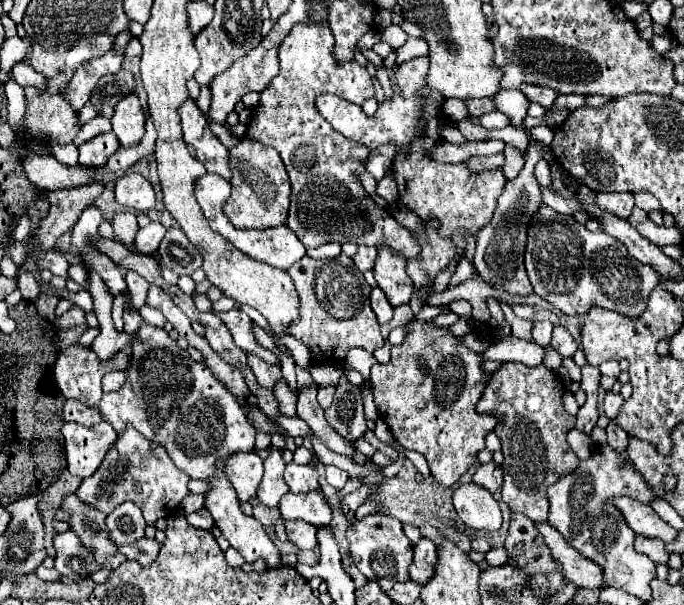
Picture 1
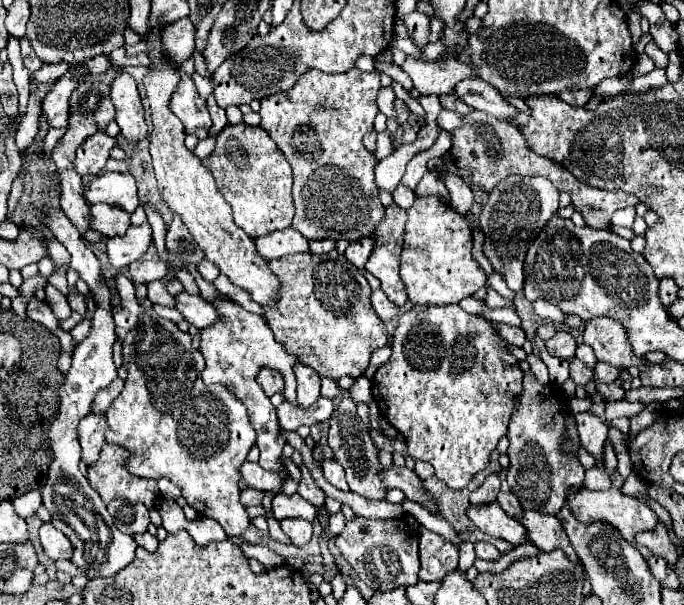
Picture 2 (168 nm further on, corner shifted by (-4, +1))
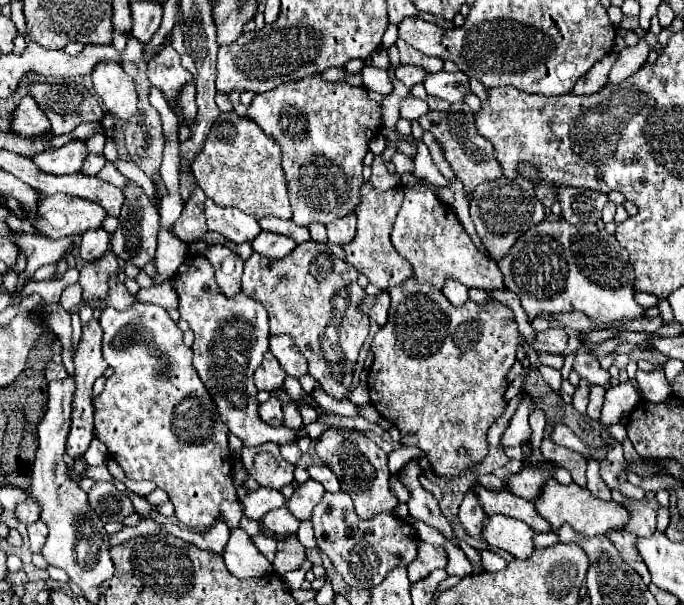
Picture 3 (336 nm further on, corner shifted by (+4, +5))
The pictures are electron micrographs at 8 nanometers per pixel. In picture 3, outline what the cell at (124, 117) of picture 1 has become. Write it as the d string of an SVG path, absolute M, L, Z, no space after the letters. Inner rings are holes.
M100 62L92 72L92 84L114 118L130 120L136 114L134 82L118 62Z

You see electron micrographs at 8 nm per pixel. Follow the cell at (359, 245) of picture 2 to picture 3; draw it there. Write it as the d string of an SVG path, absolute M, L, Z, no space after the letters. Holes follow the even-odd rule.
M352 214L352 216L340 218L340 220L332 222L332 224L328 224L326 230L328 230L328 242L330 244L344 246L356 236L356 216Z

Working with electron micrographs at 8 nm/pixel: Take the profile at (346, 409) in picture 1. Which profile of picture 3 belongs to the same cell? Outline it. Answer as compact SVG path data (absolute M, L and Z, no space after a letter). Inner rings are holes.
M328 428L318 444L316 452L322 458L322 462L332 468L334 474L340 476L340 486L346 494L350 494L354 508L360 518L372 518L380 512L392 512L398 500L392 496L388 488L390 470L386 464L386 452L382 452L372 440L364 436L364 432L358 430L340 430L340 428Z

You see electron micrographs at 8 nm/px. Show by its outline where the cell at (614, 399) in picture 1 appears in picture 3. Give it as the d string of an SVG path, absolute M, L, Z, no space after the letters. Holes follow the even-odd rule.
M582 346L576 352L576 360L574 360L574 370L580 374L580 378L588 380L590 384L598 384L602 388L608 388L610 384L610 374L608 370L604 370L598 360L588 352L586 346Z

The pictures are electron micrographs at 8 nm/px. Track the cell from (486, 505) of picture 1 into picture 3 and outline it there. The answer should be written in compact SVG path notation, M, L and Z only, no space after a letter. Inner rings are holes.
M502 514L488 516L482 530L482 538L490 546L506 550L520 560L526 560L534 552L532 536L534 536L534 530L526 522L514 520Z

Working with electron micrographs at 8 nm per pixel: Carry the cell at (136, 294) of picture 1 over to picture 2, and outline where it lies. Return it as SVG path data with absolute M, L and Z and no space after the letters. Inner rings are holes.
M152 242L148 252L142 258L138 258L136 262L132 262L128 266L128 270L132 274L132 282L152 282L152 280L164 280L168 266L160 260L160 256L154 248L154 242Z

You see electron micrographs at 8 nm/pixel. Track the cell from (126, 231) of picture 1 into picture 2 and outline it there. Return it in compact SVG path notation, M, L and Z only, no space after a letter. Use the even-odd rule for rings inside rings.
M90 204L88 208L90 208L90 230L96 230L106 238L124 234L124 230L128 230L130 226L130 214L124 214L124 210L116 210L116 206Z

